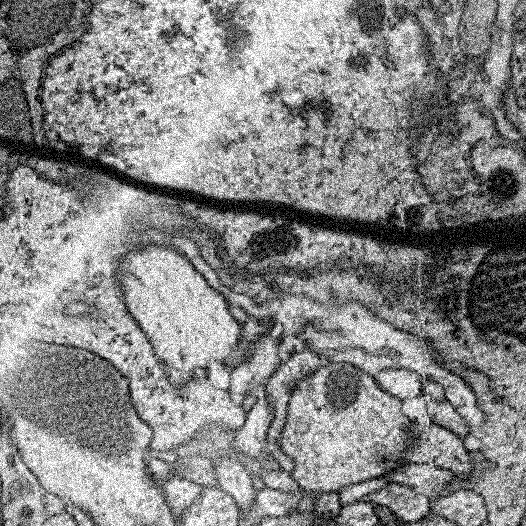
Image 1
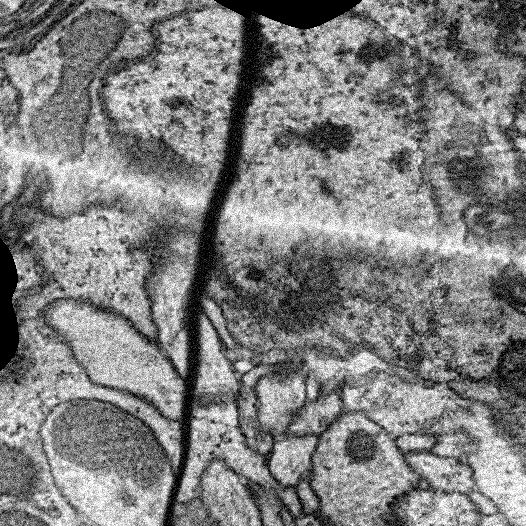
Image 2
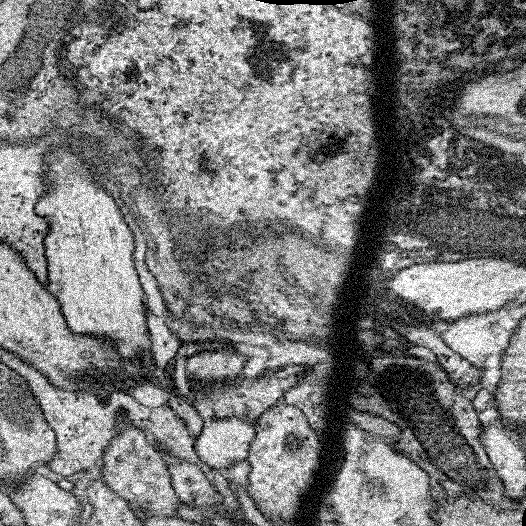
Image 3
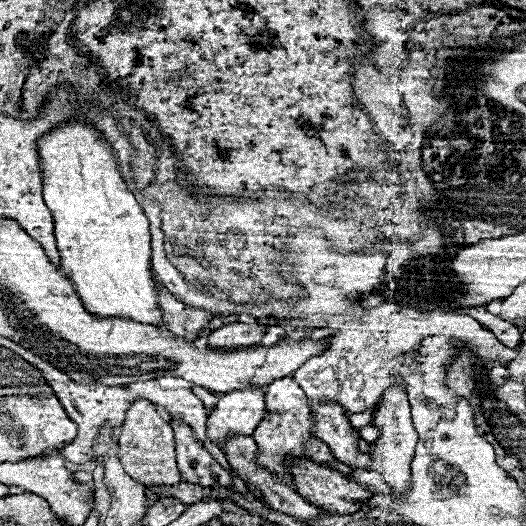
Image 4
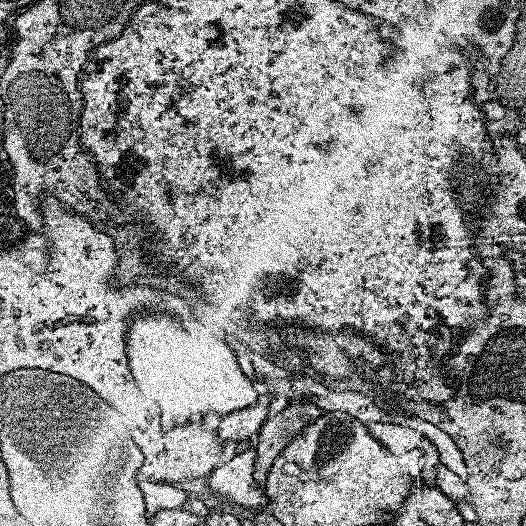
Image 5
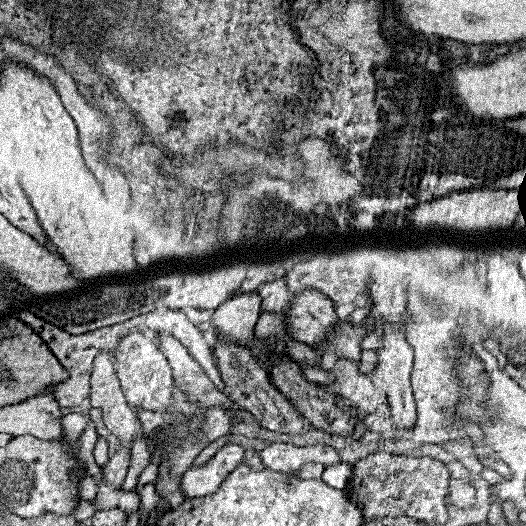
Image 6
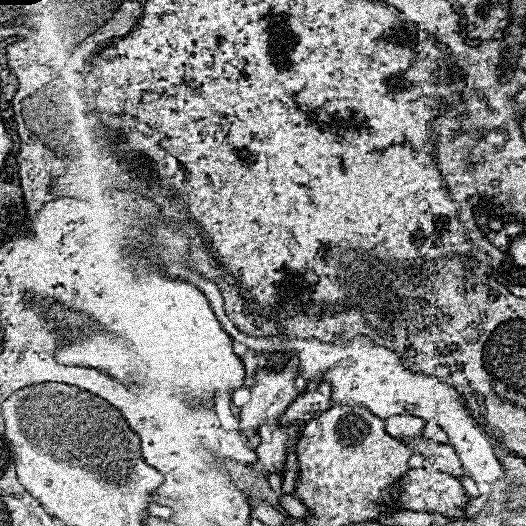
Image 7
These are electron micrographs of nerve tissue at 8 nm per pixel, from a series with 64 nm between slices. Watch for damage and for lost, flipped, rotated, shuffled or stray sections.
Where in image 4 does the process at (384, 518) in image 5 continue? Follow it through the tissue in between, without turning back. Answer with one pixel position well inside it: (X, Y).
(288, 424)

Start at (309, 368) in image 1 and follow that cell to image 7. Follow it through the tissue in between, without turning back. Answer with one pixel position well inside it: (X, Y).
(302, 409)

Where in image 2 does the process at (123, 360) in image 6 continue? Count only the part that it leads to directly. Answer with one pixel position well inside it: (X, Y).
(224, 494)

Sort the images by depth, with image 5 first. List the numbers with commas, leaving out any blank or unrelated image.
5, 1, 7, 2, 3, 4, 6

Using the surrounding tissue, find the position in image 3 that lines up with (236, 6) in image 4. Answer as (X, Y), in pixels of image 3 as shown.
(239, 25)

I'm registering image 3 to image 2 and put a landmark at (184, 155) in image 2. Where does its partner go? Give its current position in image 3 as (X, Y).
(125, 126)

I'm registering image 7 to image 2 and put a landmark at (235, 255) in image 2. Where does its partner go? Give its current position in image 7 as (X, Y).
(236, 234)

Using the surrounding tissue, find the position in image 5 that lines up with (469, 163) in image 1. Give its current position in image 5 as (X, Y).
(499, 189)

